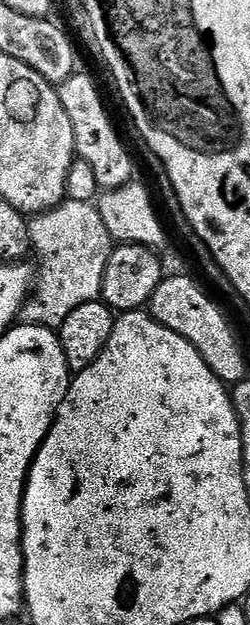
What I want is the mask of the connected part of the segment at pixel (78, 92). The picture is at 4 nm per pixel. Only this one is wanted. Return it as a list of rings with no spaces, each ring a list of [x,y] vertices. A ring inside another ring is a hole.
[[[83,70],[76,71],[65,83],[58,85],[59,101],[65,106],[65,114],[69,114],[69,122],[73,122],[73,138],[75,139],[76,157],[89,162],[93,175],[97,177],[100,189],[112,192],[132,183],[135,164],[103,105],[103,96],[91,76],[86,76]]]

